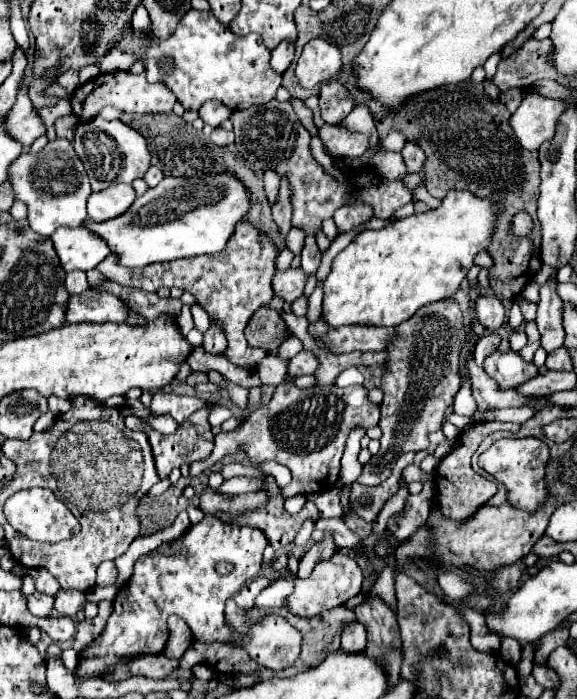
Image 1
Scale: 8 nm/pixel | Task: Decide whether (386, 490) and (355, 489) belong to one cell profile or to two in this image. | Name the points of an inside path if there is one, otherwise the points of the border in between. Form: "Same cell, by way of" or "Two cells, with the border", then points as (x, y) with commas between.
Same cell, by way of (370, 492)

